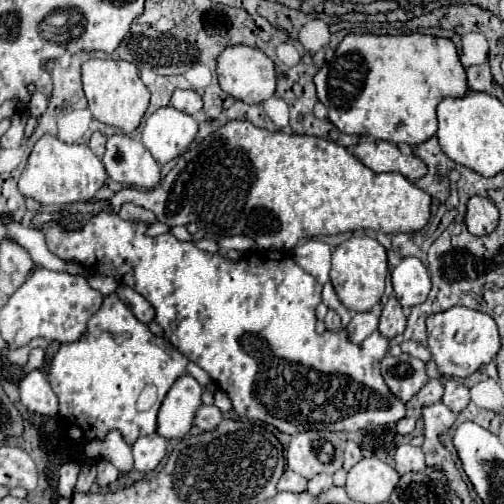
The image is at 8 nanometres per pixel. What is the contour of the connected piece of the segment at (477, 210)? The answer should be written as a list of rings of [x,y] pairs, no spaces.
[[[477,195],[469,199],[467,215],[465,215],[465,225],[469,233],[487,235],[497,227],[497,223],[499,223],[499,211],[491,199]]]

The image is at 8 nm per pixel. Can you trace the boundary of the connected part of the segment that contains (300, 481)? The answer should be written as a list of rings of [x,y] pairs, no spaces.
[[[287,469],[283,473],[283,477],[279,479],[279,483],[277,483],[277,491],[293,491],[293,493],[299,493],[299,491],[305,491],[305,487],[307,487],[307,479],[301,477],[301,475],[297,475],[291,469]]]

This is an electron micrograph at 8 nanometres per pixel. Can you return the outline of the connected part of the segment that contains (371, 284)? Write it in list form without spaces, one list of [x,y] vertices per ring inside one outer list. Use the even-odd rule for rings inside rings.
[[[367,235],[351,237],[333,251],[331,283],[335,287],[339,301],[351,311],[365,313],[371,311],[381,301],[385,289],[385,275],[387,275],[387,251],[373,237]]]

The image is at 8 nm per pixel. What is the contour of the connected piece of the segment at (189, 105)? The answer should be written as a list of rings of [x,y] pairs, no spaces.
[[[177,89],[177,91],[173,93],[173,97],[171,97],[171,105],[173,105],[175,109],[183,111],[183,113],[193,115],[193,113],[201,111],[203,99],[201,99],[201,95],[199,95],[197,91],[193,91],[193,89]]]

